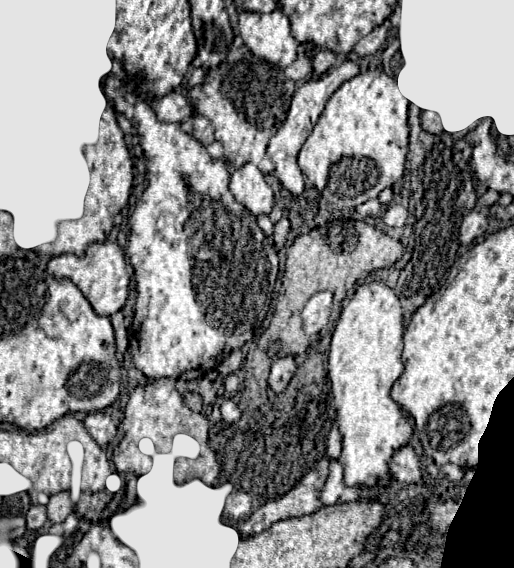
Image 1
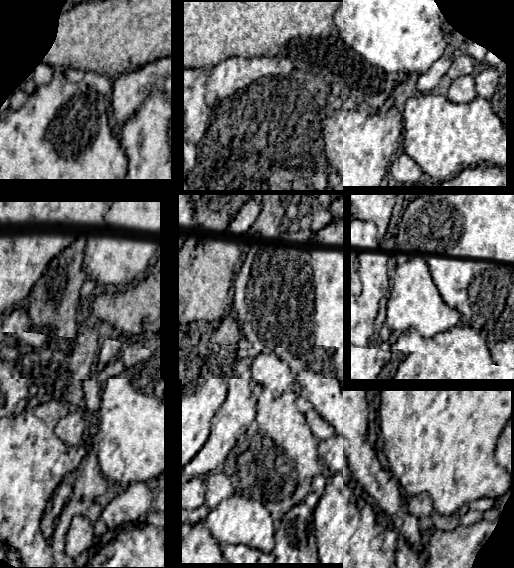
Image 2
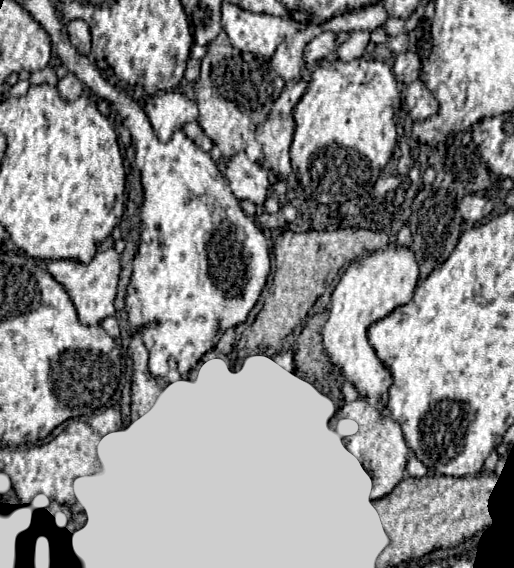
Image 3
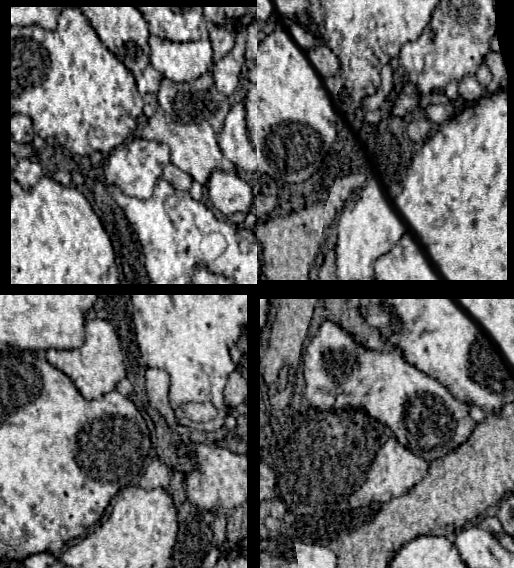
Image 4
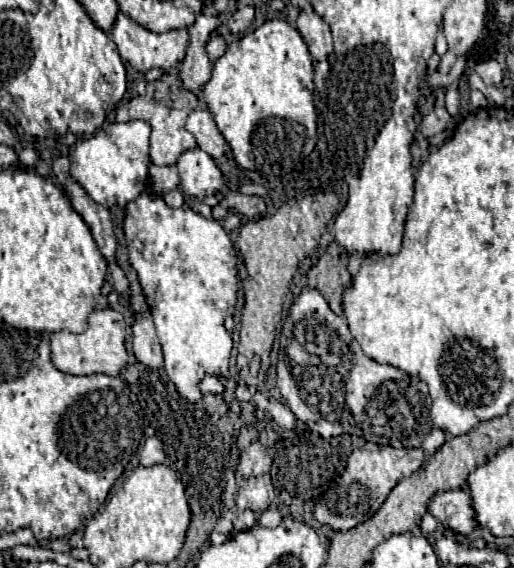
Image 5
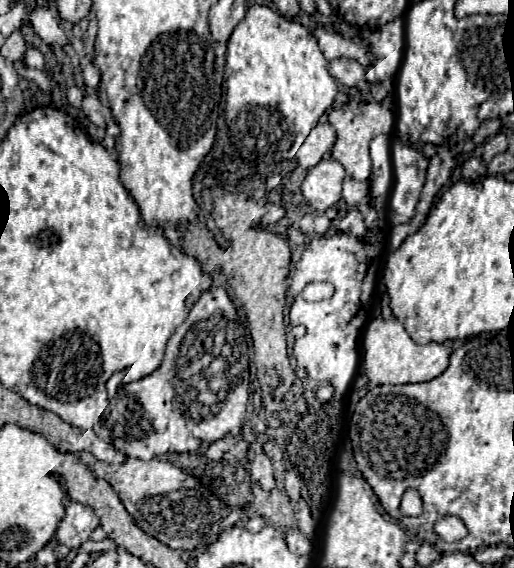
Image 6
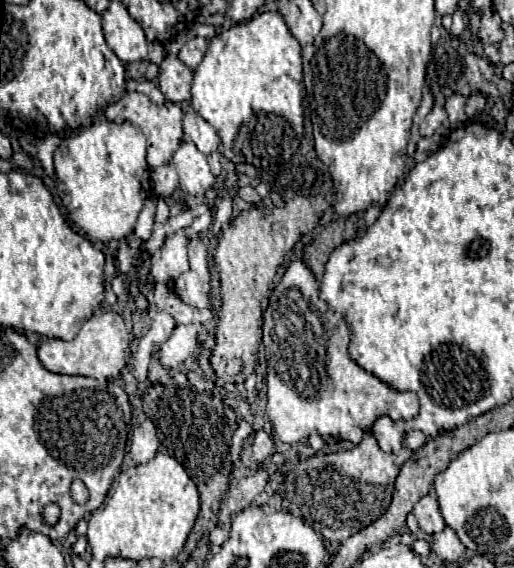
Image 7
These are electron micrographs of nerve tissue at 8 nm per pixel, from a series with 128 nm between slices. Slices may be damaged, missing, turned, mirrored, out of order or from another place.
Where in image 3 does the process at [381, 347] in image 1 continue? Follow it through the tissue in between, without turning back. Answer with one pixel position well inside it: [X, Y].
[367, 293]

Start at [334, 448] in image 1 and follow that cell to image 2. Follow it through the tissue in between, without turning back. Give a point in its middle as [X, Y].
[189, 159]

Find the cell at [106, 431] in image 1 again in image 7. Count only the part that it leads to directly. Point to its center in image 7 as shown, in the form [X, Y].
[144, 445]

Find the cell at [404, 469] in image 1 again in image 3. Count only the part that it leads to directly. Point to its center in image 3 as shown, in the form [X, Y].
[366, 452]

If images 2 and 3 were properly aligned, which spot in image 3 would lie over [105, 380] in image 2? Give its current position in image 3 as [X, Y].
[397, 161]

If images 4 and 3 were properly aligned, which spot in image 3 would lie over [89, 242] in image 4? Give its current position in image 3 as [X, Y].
[102, 171]

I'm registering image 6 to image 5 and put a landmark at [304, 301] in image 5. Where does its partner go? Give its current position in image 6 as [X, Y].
[212, 313]

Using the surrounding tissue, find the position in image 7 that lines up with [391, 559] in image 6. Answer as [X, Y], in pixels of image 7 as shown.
[97, 551]

